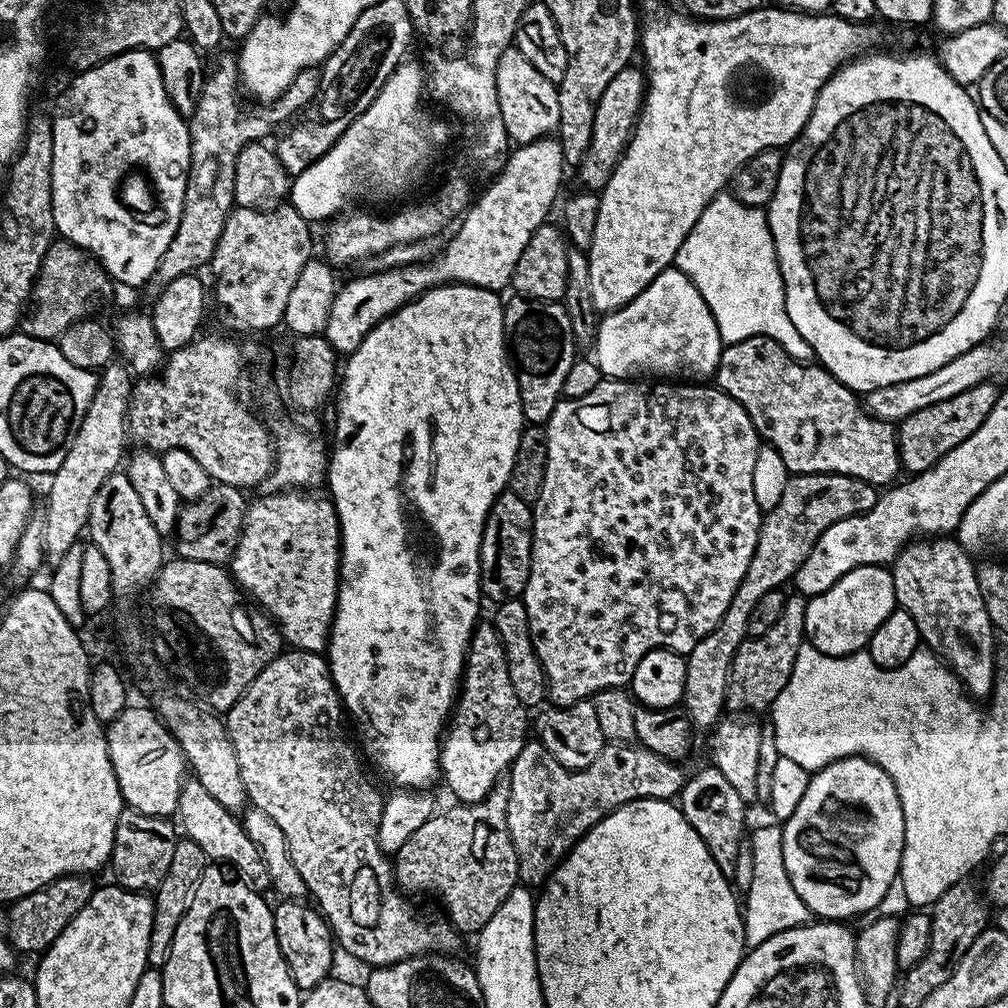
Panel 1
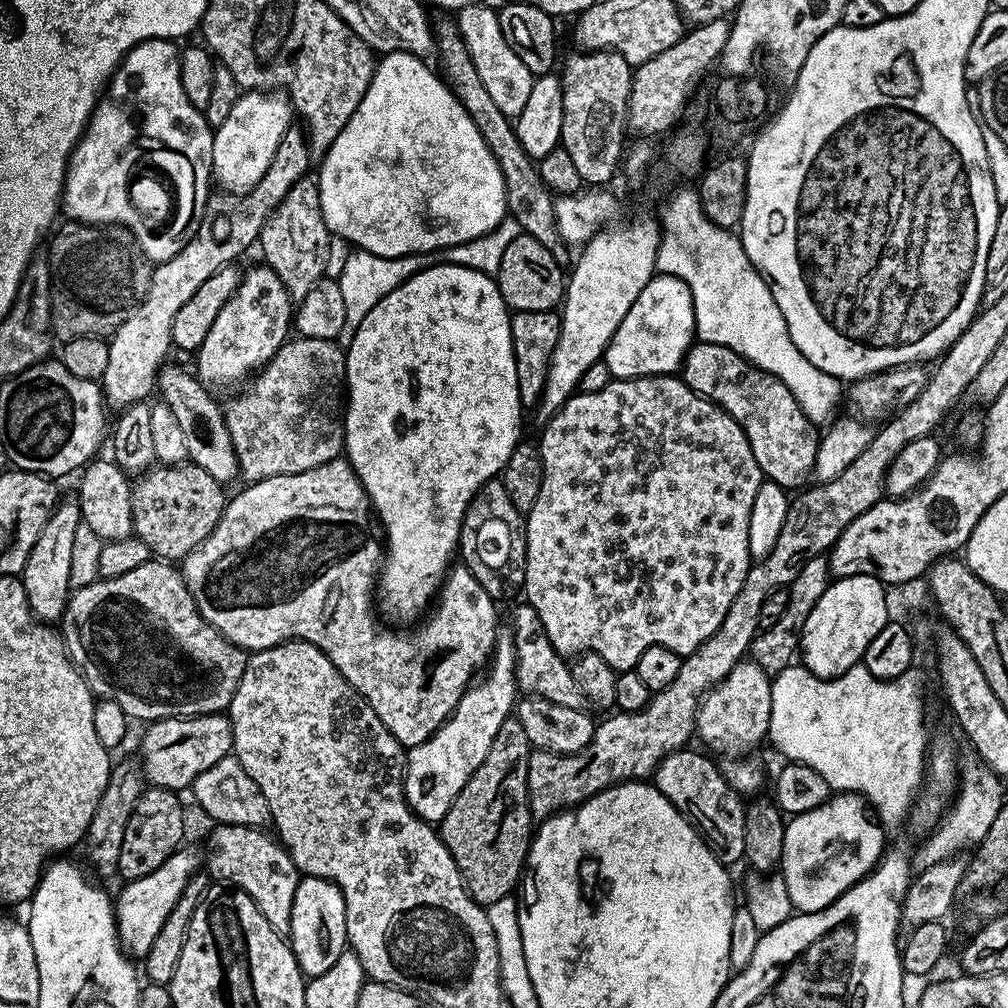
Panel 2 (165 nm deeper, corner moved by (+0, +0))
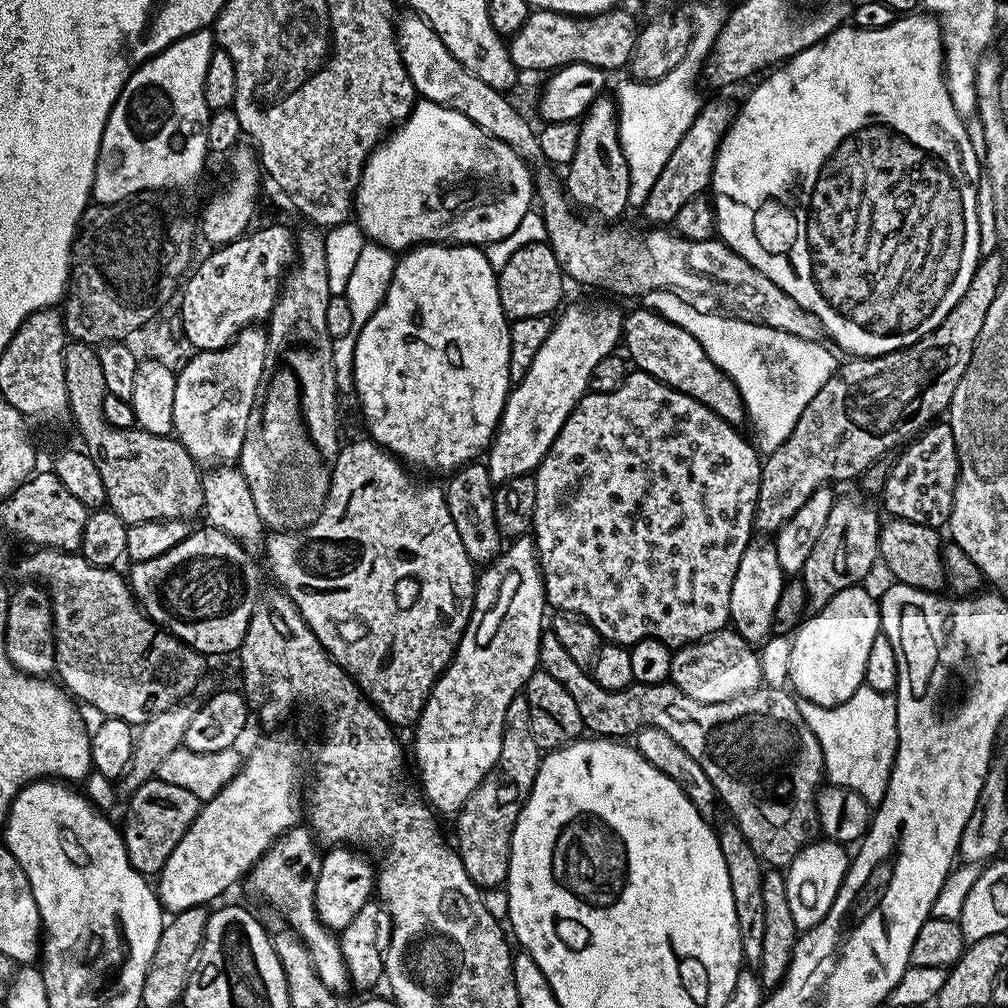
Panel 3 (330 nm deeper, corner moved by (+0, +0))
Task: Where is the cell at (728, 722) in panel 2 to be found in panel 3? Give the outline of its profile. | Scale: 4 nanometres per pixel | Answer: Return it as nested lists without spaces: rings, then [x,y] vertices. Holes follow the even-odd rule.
[[[726,627],[721,632],[715,632],[712,636],[706,636],[703,640],[685,643],[677,647],[672,653],[671,683],[682,690],[694,702],[726,702],[730,698],[739,696],[741,692],[747,692],[761,687],[760,660],[756,657],[757,652],[753,645],[748,644],[731,627]]]

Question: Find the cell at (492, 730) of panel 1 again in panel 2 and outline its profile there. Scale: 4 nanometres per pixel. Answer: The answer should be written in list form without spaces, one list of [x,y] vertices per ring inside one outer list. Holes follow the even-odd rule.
[[[339,458],[328,461],[316,469],[306,470],[305,473],[290,473],[288,476],[266,478],[256,483],[249,483],[242,488],[244,489],[233,500],[231,497],[225,503],[224,513],[216,529],[209,534],[203,544],[198,545],[182,561],[184,581],[202,618],[206,618],[206,622],[210,622],[210,626],[218,629],[234,646],[243,648],[249,653],[273,648],[286,643],[287,640],[305,640],[318,646],[318,650],[322,650],[322,654],[326,654],[326,658],[330,658],[330,662],[334,662],[334,666],[340,671],[342,678],[346,678],[346,682],[350,682],[350,686],[354,686],[354,690],[358,690],[358,694],[362,694],[362,698],[366,698],[366,702],[372,707],[374,714],[378,714],[378,718],[382,718],[386,730],[390,730],[390,734],[394,734],[394,738],[398,738],[398,742],[403,744],[405,749],[426,742],[448,721],[448,717],[452,715],[458,702],[473,683],[474,677],[477,675],[476,668],[483,669],[491,661],[496,651],[497,639],[502,632],[500,616],[496,613],[497,601],[492,600],[490,594],[486,594],[486,590],[482,590],[478,578],[474,578],[474,574],[470,574],[468,568],[456,566],[444,577],[443,585],[438,593],[438,603],[431,609],[432,617],[430,617],[430,612],[427,619],[417,623],[411,631],[393,630],[388,626],[376,628],[374,589],[377,587],[378,573],[382,567],[382,540],[374,527],[374,509],[366,490],[354,474],[354,470],[349,466],[347,459]],[[416,648],[420,648],[421,654],[424,655],[420,664],[416,661]]]

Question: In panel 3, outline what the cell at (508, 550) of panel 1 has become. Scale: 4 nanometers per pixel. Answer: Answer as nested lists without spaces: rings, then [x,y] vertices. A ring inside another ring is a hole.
[[[487,463],[466,464],[451,473],[447,480],[444,501],[448,503],[450,518],[454,518],[454,526],[458,526],[458,535],[462,538],[462,546],[466,546],[466,554],[477,566],[491,565],[501,555],[502,537],[494,514],[496,488],[490,478]]]

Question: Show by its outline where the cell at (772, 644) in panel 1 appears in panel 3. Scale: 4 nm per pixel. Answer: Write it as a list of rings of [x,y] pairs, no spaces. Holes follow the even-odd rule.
[[[844,496],[835,501],[830,510],[830,518],[826,518],[826,526],[818,540],[814,542],[814,550],[810,550],[810,558],[806,558],[802,579],[808,595],[808,612],[815,614],[838,594],[847,588],[857,587],[872,572],[872,563],[877,563],[880,547],[880,530],[882,520],[864,500],[856,496]]]

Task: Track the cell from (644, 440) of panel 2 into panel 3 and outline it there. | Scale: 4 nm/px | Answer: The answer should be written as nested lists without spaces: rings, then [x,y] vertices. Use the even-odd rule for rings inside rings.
[[[629,371],[628,377],[610,394],[588,392],[574,406],[570,418],[558,430],[554,446],[536,469],[536,509],[532,515],[531,535],[536,541],[536,555],[540,558],[540,575],[544,577],[544,595],[556,610],[575,610],[589,620],[605,641],[631,646],[639,640],[663,640],[676,646],[681,642],[695,642],[721,632],[730,624],[730,590],[738,574],[738,562],[753,543],[756,499],[760,489],[762,456],[755,443],[740,433],[737,425],[723,420],[702,402],[658,382],[650,374]]]

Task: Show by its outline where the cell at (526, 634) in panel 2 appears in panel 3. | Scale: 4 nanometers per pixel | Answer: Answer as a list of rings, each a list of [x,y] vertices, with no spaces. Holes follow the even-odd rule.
[[[550,630],[540,638],[539,667],[570,690],[584,727],[593,737],[628,738],[645,726],[666,730],[706,770],[719,803],[728,807],[729,817],[750,842],[750,850],[765,865],[783,869],[809,843],[808,831],[816,824],[816,793],[822,784],[824,759],[802,718],[800,704],[787,691],[761,686],[726,702],[694,702],[671,682],[633,682],[622,690],[606,690],[598,686],[585,665],[570,658],[566,646]]]

